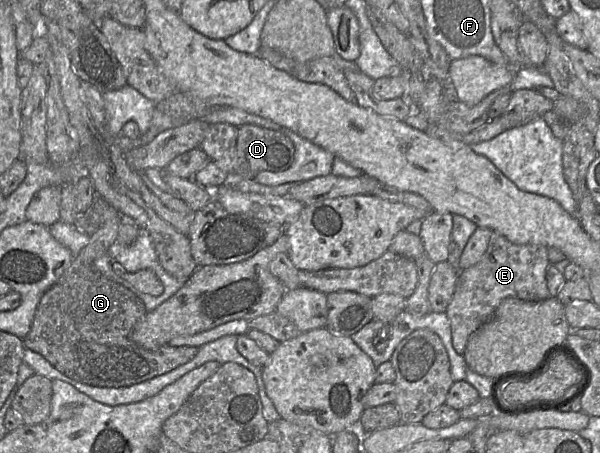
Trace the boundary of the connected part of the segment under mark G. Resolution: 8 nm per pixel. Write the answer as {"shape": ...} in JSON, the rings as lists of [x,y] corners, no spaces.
{"shape":[[[76,256],[61,278],[44,291],[40,298],[31,329],[23,339],[25,346],[23,363],[29,365],[35,374],[71,384],[66,377],[54,372],[41,357],[34,353],[35,351],[59,372],[75,381],[97,387],[118,388],[151,380],[186,364],[196,356],[199,348],[193,346],[173,347],[167,344],[155,350],[149,350],[133,342],[131,332],[147,312],[136,292],[106,277],[92,263]]]}

